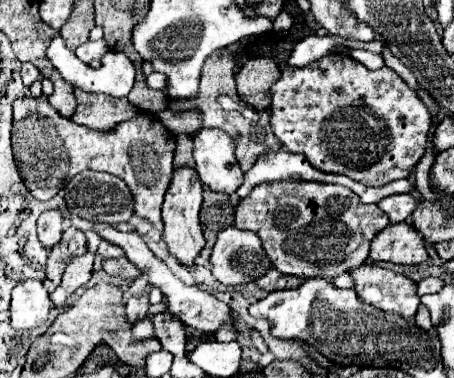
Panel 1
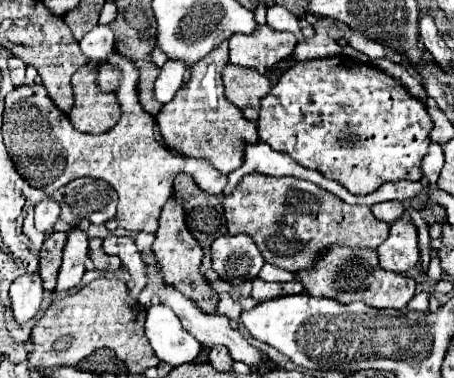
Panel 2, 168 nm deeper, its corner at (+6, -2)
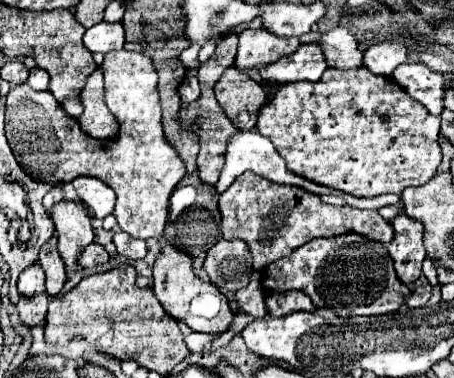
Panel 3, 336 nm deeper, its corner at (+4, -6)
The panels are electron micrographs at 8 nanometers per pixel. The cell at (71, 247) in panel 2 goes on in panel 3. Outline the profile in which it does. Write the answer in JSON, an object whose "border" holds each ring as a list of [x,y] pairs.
{"border":[[[60,200],[56,206],[52,206],[50,216],[56,224],[58,252],[66,262],[68,276],[72,276],[72,268],[78,264],[80,252],[94,242],[90,212],[78,200]]]}

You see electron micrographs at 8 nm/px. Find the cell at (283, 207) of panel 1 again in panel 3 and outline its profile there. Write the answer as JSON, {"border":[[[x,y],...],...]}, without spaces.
{"border":[[[242,174],[236,182],[218,198],[218,210],[222,216],[222,236],[226,240],[240,238],[248,244],[254,260],[254,268],[260,270],[266,264],[290,256],[292,250],[306,244],[312,238],[330,238],[346,232],[358,232],[366,238],[388,244],[394,236],[392,224],[380,218],[378,210],[358,210],[352,206],[330,206],[316,194],[308,194],[296,186],[284,186],[268,182],[258,174]]]}

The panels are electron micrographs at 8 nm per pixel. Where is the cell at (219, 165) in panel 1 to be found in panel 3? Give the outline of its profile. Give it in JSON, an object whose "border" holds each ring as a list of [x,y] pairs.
{"border":[[[118,50],[108,52],[102,62],[104,70],[104,82],[106,82],[106,106],[114,110],[114,116],[120,124],[120,136],[116,140],[96,140],[84,134],[74,118],[70,118],[62,106],[56,102],[56,98],[44,90],[36,92],[30,86],[14,86],[8,92],[6,98],[6,138],[10,142],[10,148],[16,156],[16,160],[22,164],[22,168],[34,178],[48,184],[60,184],[60,182],[72,182],[76,176],[96,176],[102,178],[118,196],[114,216],[124,232],[128,232],[134,238],[152,238],[162,236],[168,212],[162,212],[160,206],[168,206],[170,194],[176,188],[176,184],[184,178],[186,166],[182,158],[178,156],[176,148],[170,146],[170,142],[164,136],[162,130],[162,106],[158,96],[158,74],[152,66],[152,60],[142,52],[130,52],[130,50]]]}

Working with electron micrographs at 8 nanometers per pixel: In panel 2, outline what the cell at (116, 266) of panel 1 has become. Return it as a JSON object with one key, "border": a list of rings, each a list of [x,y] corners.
{"border":[[[102,250],[90,252],[88,256],[90,256],[90,260],[92,260],[92,264],[94,264],[96,270],[102,270],[102,272],[110,272],[110,274],[114,274],[114,272],[118,272],[118,270],[122,268],[122,262],[120,262],[118,256],[108,256],[108,254],[104,254]]]}

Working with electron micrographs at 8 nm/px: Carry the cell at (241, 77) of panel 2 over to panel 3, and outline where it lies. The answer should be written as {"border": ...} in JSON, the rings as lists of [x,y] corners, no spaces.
{"border":[[[230,66],[214,86],[216,98],[224,114],[234,122],[238,130],[252,130],[258,120],[258,112],[264,106],[264,88],[248,78],[242,70]]]}

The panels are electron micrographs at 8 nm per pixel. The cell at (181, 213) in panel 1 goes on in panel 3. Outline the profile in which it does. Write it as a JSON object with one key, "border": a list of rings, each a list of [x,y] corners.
{"border":[[[164,244],[162,254],[158,256],[154,264],[154,280],[152,290],[158,298],[158,302],[164,306],[168,316],[172,316],[178,322],[184,322],[194,332],[206,332],[206,334],[222,334],[230,328],[234,314],[230,312],[226,296],[210,282],[202,282],[194,270],[192,270],[192,258],[184,252],[176,250],[170,244]]]}

